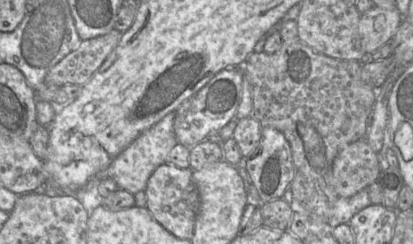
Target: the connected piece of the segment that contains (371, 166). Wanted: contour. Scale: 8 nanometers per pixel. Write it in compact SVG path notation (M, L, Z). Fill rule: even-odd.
M366 138L349 144L333 162L334 188L339 198L350 198L377 182L381 173L378 154L369 146Z

